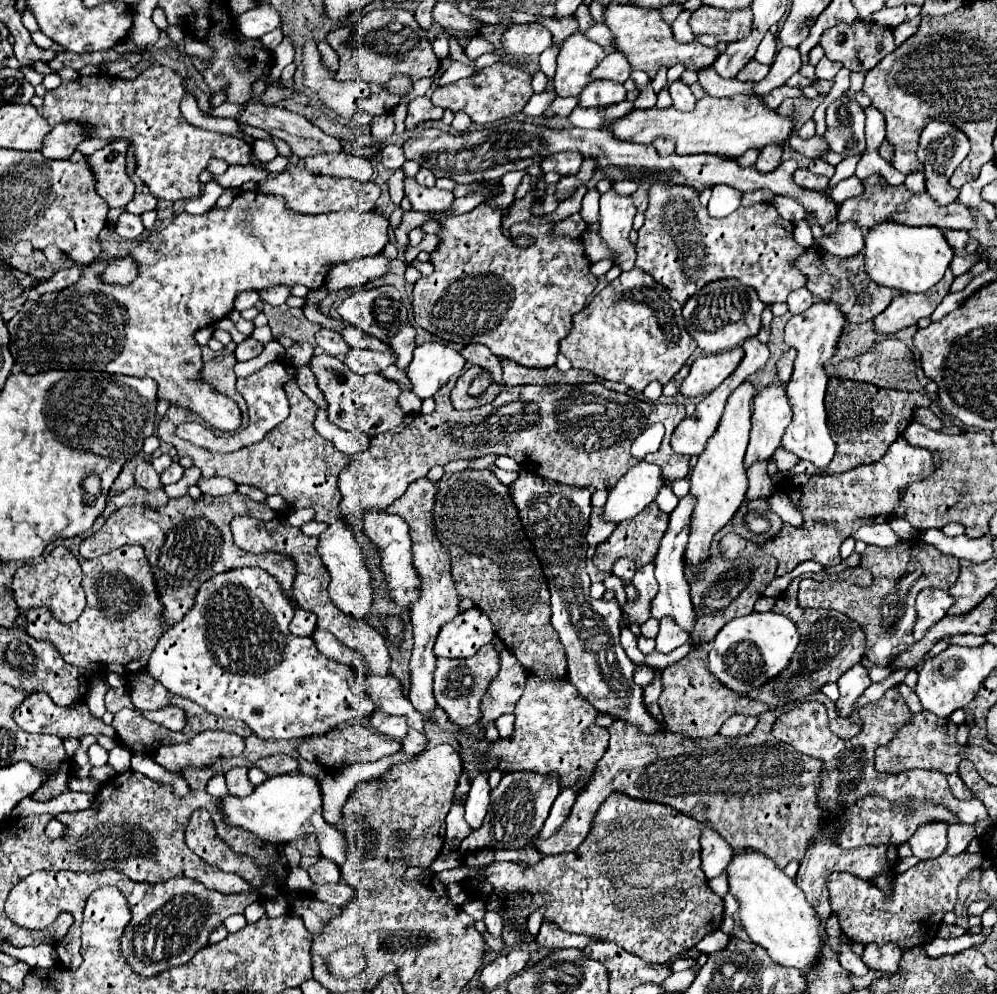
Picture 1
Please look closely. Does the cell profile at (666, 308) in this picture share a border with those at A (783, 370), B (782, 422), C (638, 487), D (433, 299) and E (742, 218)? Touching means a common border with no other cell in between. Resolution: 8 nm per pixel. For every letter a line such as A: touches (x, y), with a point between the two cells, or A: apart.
A: apart
B: apart
C: apart
D: touches (571, 329)
E: touches (659, 283)

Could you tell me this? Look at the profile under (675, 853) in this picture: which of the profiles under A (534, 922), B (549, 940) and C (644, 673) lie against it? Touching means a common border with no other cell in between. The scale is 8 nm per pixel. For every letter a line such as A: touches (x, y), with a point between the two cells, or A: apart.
A: touches (534, 911)
B: touches (567, 931)
C: apart

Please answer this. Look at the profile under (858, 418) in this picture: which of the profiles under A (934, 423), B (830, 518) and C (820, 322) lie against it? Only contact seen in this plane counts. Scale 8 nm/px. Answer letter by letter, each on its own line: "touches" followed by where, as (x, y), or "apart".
A: touches (917, 409)
B: touches (864, 463)
C: touches (828, 426)

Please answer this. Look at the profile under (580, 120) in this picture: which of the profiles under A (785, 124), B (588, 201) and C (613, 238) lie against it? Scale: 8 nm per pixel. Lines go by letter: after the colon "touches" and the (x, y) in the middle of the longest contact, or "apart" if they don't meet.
A: touches (617, 118)
B: apart
C: apart

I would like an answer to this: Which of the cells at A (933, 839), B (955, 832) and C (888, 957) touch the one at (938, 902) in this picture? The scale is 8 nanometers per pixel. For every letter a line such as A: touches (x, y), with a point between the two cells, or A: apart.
A: touches (933, 857)
B: touches (954, 854)
C: touches (882, 944)

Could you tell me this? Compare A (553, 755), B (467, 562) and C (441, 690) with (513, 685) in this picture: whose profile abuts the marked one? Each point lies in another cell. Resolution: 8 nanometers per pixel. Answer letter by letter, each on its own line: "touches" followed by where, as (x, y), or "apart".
A: touches (521, 695)
B: touches (518, 660)
C: touches (486, 688)

